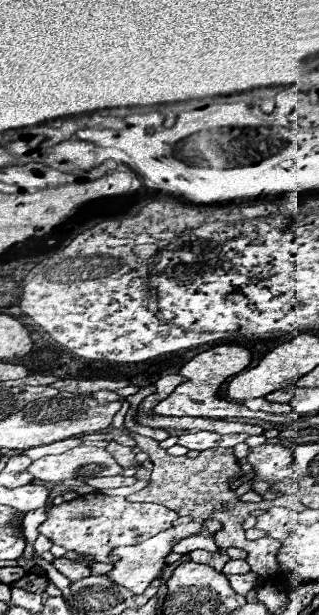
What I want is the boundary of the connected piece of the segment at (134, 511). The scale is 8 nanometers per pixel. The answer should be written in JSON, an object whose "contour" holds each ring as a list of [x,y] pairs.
{"contour":[[[89,493],[61,505],[53,505],[45,523],[39,525],[39,533],[61,545],[67,551],[75,551],[85,559],[109,563],[111,551],[121,545],[137,545],[173,525],[179,515],[157,503],[129,503],[125,497],[109,497],[103,493]]]}

